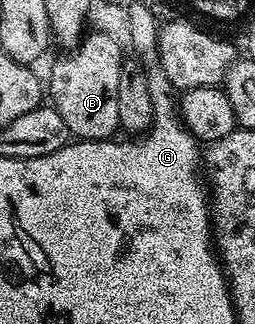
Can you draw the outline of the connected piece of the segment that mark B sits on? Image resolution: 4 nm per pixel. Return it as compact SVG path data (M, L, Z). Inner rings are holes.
M87 32L82 40L69 50L54 66L50 69L50 81L48 77L48 97L52 102L54 109L60 111L60 119L68 127L68 131L77 140L97 141L106 143L111 140L114 132L119 132L120 110L116 103L116 87L120 87L120 71L124 54L118 46L118 41L114 37L109 37L106 33Z

